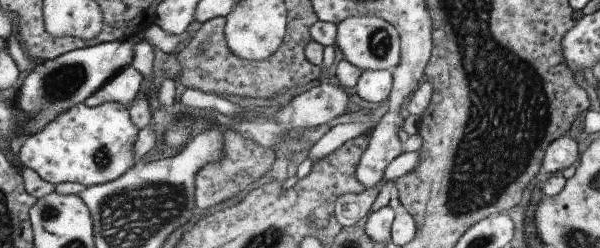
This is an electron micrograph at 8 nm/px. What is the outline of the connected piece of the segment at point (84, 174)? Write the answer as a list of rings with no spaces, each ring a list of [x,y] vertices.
[[[84,102],[65,110],[44,128],[31,134],[21,144],[18,160],[21,162],[21,168],[31,168],[40,178],[55,185],[70,181],[85,187],[98,186],[116,180],[134,166],[134,143],[137,141],[138,131],[139,128],[134,124],[123,104],[104,103],[97,107],[90,107]]]

